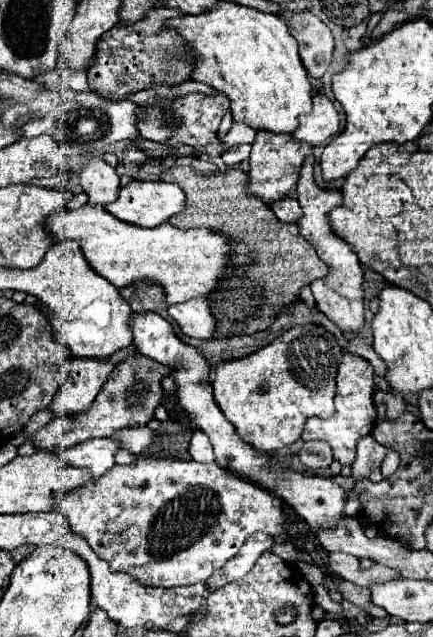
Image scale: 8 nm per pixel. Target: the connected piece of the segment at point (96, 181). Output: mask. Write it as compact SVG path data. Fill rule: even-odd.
M94 156L82 164L80 186L90 198L88 204L106 206L114 202L114 198L118 198L120 178L108 162L104 162L100 156Z

